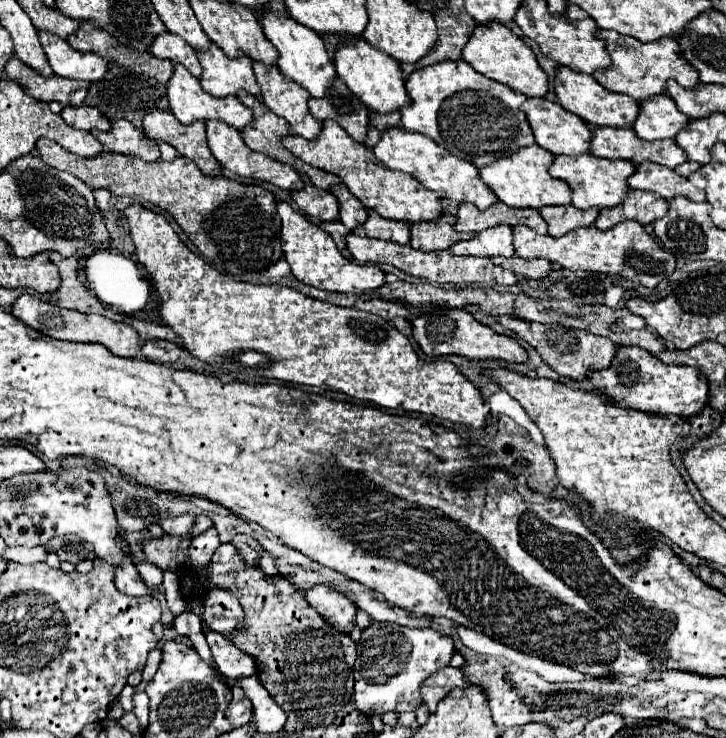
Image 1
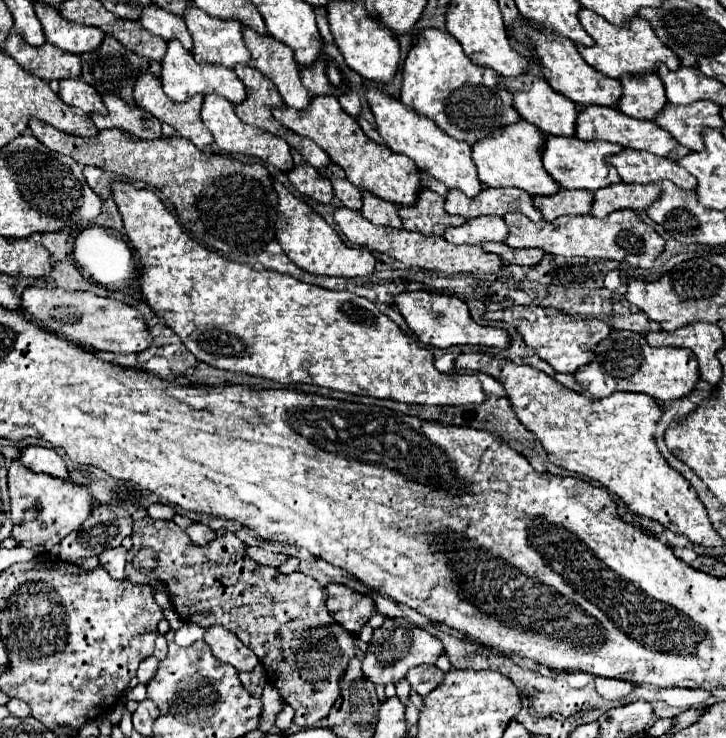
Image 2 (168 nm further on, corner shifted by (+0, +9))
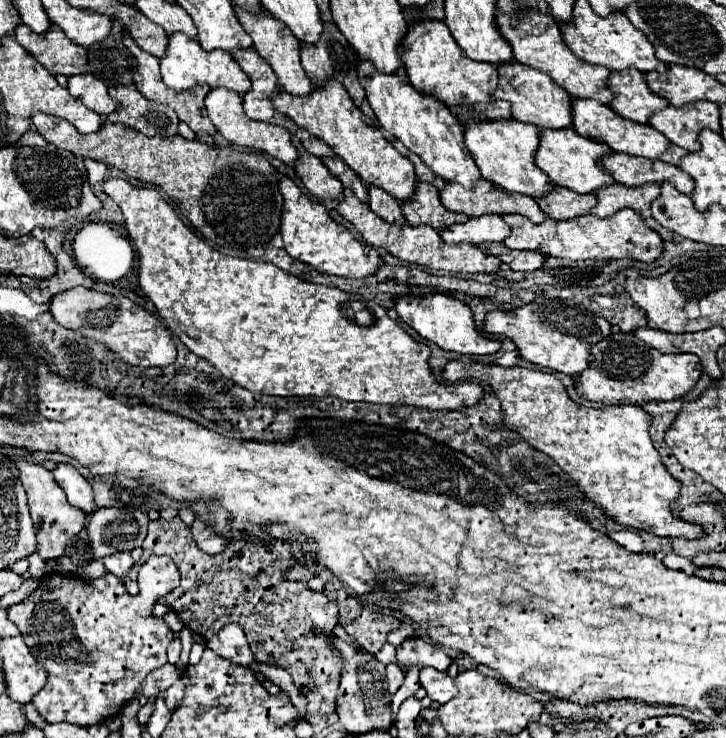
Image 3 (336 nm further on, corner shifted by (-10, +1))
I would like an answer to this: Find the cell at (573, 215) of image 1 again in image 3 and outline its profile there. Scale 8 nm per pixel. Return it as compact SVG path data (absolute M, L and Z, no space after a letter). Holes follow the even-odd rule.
M554 186L550 194L536 200L538 206L548 214L552 220L572 220L592 212L596 206L594 194L574 194L572 190L562 190Z

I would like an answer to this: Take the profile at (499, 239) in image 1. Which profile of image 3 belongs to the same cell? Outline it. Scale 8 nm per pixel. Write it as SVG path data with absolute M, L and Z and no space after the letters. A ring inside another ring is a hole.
M484 214L478 218L470 218L466 224L450 226L440 232L442 240L448 244L472 244L478 246L482 242L504 242L512 234L510 226L496 214Z

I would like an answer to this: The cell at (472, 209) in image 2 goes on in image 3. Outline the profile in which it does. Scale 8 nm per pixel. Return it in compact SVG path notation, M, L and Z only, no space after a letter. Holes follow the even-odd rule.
M478 180L478 186L474 186L474 190L462 190L462 186L446 184L440 198L446 210L466 216L522 214L534 224L542 224L546 220L546 214L538 208L534 198L524 194L506 194L496 186L490 186L486 180Z

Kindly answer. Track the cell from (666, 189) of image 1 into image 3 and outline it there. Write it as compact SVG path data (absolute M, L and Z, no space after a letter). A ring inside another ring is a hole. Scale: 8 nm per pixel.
M614 152L610 158L604 158L602 166L612 178L616 178L616 182L624 186L644 186L650 182L656 182L656 184L672 182L682 194L694 192L694 180L678 166L666 164L662 160L648 160L648 158Z

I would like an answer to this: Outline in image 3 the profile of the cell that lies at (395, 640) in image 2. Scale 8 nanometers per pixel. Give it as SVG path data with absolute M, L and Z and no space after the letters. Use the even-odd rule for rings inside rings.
M406 638L396 648L396 660L402 672L408 672L410 668L424 668L424 666L446 670L452 664L450 656L438 644L432 644L422 638Z

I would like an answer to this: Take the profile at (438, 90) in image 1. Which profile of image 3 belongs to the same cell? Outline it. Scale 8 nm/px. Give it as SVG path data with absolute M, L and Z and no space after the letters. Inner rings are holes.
M422 20L410 26L406 32L406 46L402 48L402 60L408 72L410 84L418 92L434 96L436 100L446 104L450 110L466 108L470 114L474 114L478 120L484 120L484 122L512 118L510 102L496 100L492 96L500 78L496 66L466 58L444 22Z

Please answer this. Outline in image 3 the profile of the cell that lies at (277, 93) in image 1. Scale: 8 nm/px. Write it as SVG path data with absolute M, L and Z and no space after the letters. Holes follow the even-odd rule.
M236 8L236 14L238 14L238 20L244 26L244 30L254 40L254 50L272 66L274 74L278 76L280 88L292 96L310 96L314 86L306 78L306 72L300 66L300 42L286 30L286 26L282 26L282 22L274 22L270 18L270 14L266 14L266 10L262 10L260 14L252 14L248 10Z

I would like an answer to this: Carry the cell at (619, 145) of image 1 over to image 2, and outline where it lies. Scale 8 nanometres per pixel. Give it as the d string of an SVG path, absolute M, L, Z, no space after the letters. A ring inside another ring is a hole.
M584 106L576 118L576 138L580 138L580 140L606 140L612 144L620 144L624 148L646 150L646 152L652 152L658 156L666 156L678 144L666 130L662 130L654 122L628 118L618 108L608 108L608 106Z

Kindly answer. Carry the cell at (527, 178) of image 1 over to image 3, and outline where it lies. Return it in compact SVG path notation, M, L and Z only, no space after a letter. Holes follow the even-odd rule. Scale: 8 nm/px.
M518 120L510 122L482 122L482 126L464 126L464 142L480 168L482 178L506 192L528 194L532 198L542 198L552 190L552 182L546 172L534 164L534 156L540 144L540 130L532 124Z

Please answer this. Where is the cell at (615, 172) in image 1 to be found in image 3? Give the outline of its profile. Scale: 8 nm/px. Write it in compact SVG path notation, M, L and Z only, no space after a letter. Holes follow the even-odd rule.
M572 128L570 130L542 130L542 142L536 152L536 166L544 170L548 178L558 186L574 190L578 194L596 194L600 188L614 184L614 178L600 164L602 158L610 154L612 154L610 146L602 142L594 142L590 138L582 138Z

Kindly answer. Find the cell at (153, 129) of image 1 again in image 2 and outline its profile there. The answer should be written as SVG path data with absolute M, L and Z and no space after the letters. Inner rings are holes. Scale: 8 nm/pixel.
M140 74L136 80L134 90L134 102L152 112L160 122L166 122L178 130L180 136L194 142L200 150L208 150L212 146L212 134L200 120L200 108L202 108L202 94L196 94L196 98L190 98L188 102L172 102L162 86L160 80L154 74Z

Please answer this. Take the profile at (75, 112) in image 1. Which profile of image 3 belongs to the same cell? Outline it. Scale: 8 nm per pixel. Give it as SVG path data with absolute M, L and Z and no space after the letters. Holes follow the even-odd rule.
M78 74L68 78L68 90L74 98L78 98L88 110L94 110L100 116L106 116L118 110L118 104L112 102L108 88L104 82L98 82L92 74Z

